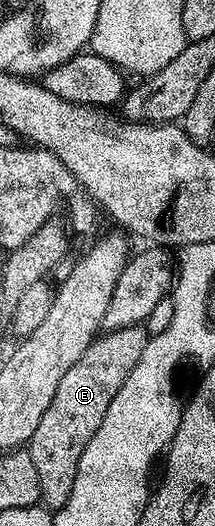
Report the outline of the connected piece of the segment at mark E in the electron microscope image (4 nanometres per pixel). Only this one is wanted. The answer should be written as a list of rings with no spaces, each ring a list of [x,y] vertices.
[[[143,325],[118,327],[101,333],[90,348],[82,352],[78,364],[62,376],[58,392],[54,392],[54,400],[50,400],[50,408],[42,412],[42,421],[26,444],[30,460],[34,460],[34,469],[38,471],[40,502],[47,509],[61,510],[66,500],[70,500],[70,488],[74,488],[74,476],[78,476],[78,460],[82,460],[90,436],[98,432],[98,424],[102,424],[110,400],[118,396],[118,388],[122,388],[126,376],[130,376],[134,364],[138,364],[138,356],[142,356],[142,348],[146,348],[149,337]]]

